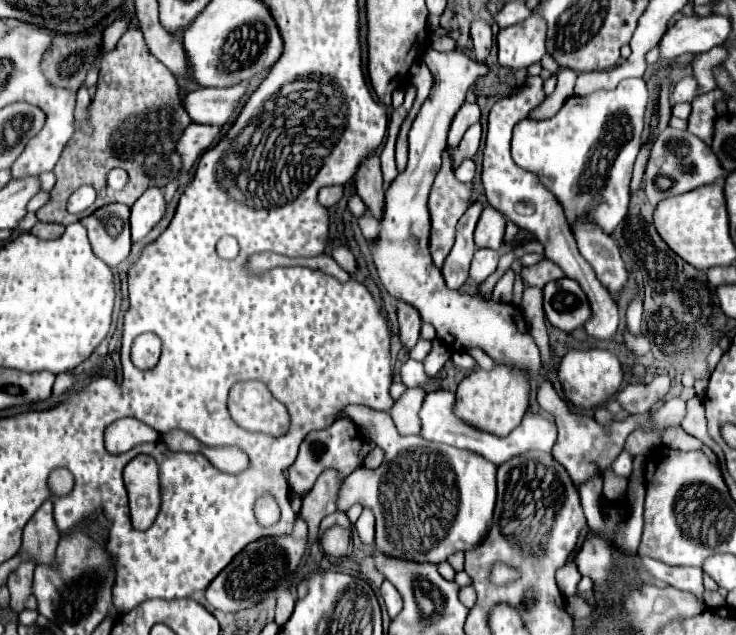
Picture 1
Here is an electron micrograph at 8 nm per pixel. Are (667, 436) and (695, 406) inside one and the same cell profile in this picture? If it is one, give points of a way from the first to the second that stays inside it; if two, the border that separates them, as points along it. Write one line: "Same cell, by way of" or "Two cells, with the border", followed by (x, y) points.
Two cells, with the border (681, 426), (682, 429), (686, 431), (686, 433), (689, 433), (690, 435), (697, 437), (700, 441), (703, 441), (705, 445)

